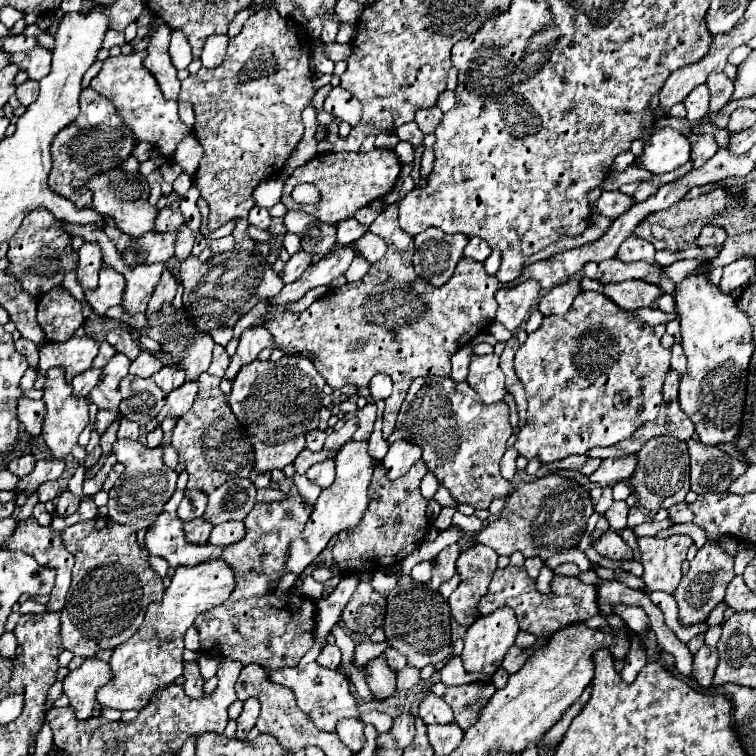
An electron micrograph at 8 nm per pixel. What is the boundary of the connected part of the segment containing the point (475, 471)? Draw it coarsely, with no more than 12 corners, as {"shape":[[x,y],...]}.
{"shape":[[414,378],[388,442],[406,440],[456,502],[486,510],[508,406],[468,382]]}

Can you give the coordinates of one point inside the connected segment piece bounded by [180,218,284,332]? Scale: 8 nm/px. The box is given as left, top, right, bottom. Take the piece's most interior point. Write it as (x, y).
(216, 293)

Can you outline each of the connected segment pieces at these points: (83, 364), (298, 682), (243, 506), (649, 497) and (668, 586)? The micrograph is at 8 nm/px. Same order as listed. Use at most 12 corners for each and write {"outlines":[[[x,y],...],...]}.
{"outlines":[[[86,334],[40,348],[38,372],[70,382],[90,368],[98,344]],[[310,662],[268,670],[318,730],[360,716],[350,682]],[[248,478],[226,480],[208,496],[212,524],[244,520],[256,502]],[[648,440],[630,486],[646,510],[690,490],[686,442]],[[690,536],[638,538],[648,592],[674,592]]]}

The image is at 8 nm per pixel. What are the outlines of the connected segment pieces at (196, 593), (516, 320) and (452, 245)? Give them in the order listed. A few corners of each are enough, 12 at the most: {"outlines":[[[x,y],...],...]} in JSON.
{"outlines":[[[222,560],[176,568],[142,628],[96,658],[96,702],[144,708],[182,674],[184,632],[228,600]],[[536,280],[496,292],[496,322],[514,332],[540,294]],[[426,228],[412,258],[418,276],[442,286],[466,236]]]}

